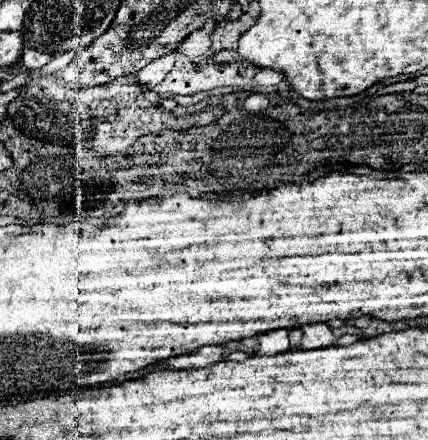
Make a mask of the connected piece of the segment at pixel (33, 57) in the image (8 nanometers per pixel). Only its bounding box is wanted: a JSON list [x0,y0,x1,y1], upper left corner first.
[22,47,52,69]

